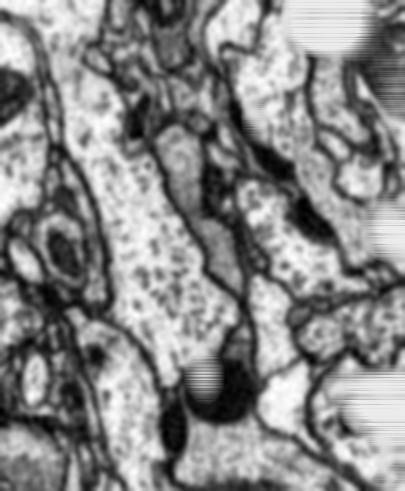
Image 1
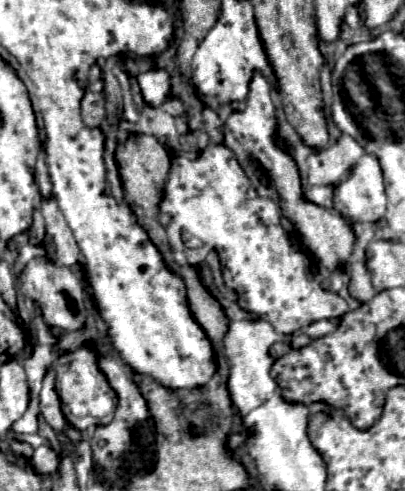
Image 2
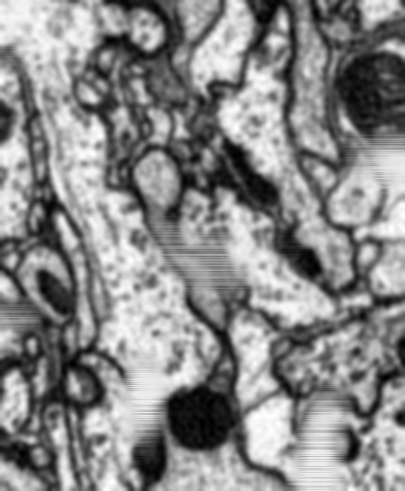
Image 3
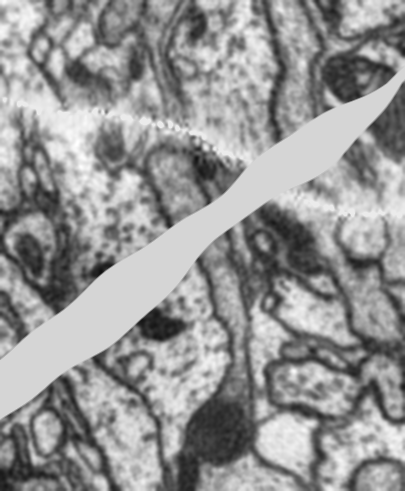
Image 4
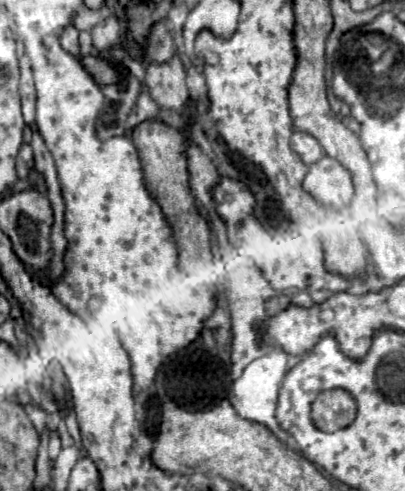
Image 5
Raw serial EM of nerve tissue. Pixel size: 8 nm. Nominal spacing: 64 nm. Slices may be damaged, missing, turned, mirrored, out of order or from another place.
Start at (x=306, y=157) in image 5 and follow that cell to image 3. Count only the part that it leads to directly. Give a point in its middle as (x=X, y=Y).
(x=326, y=178)

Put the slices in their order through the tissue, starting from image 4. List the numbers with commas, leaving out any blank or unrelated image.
4, 5, 1, 3, 2

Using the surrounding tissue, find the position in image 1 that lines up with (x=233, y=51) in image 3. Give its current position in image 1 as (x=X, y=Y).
(x=249, y=21)

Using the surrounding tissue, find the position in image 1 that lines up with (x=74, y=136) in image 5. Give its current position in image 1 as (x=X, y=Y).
(x=100, y=149)

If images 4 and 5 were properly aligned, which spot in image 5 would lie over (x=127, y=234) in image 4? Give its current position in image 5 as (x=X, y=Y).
(x=119, y=211)

